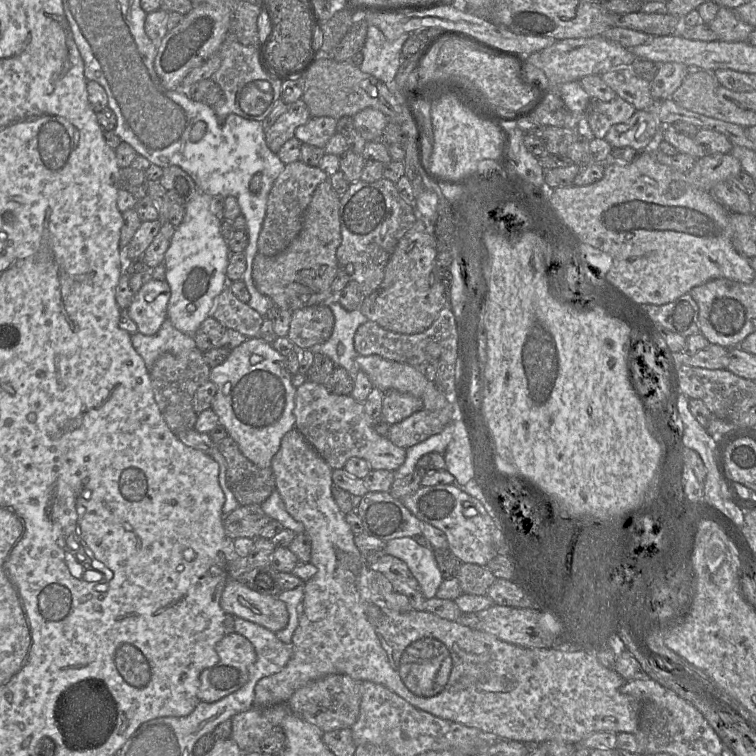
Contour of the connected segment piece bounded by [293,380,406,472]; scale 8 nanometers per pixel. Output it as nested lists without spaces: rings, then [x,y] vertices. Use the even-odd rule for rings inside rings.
[[[306,380],[296,388],[293,413],[295,428],[332,470],[344,468],[352,457],[366,460],[373,470],[392,472],[405,461],[406,449],[394,445],[387,437],[380,436],[365,413],[364,403],[357,402],[350,395],[333,394],[323,384]]]

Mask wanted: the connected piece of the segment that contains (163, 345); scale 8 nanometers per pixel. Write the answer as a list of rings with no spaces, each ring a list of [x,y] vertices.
[[[168,318],[156,334],[143,335],[137,332],[131,335],[131,342],[149,372],[163,353],[191,351],[196,347],[194,338],[177,330]]]

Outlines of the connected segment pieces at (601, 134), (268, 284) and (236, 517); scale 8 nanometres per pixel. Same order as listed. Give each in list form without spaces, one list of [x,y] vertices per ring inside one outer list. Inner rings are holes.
[[[616,96],[608,102],[591,101],[586,120],[594,138],[605,138],[612,125],[628,121],[636,111],[633,105]]]
[[[327,179],[316,187],[305,210],[301,231],[290,245],[275,256],[256,252],[252,263],[253,283],[277,308],[292,313],[297,309],[328,303],[336,297],[331,284],[339,269],[336,258],[336,250],[341,244],[339,209],[340,197]]]
[[[251,504],[240,505],[224,515],[223,524],[225,534],[232,540],[239,537],[255,539],[270,520],[260,505]]]

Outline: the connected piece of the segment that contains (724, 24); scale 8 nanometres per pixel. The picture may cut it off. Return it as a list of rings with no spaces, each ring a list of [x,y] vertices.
[[[720,7],[716,17],[708,23],[717,40],[725,42],[747,41],[753,27],[736,17],[734,11]]]

